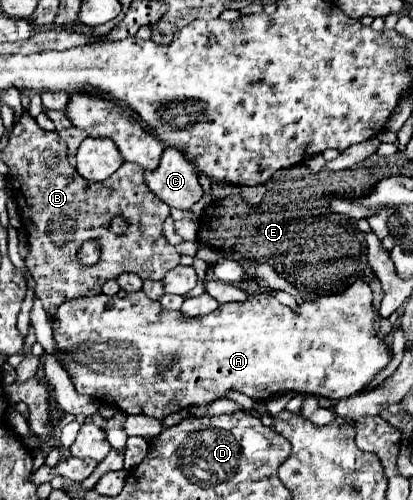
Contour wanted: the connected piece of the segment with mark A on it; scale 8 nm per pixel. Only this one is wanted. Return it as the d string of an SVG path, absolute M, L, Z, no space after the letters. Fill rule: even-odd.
M357 280L349 288L345 288L343 292L323 294L323 296L317 296L313 300L301 300L297 304L297 308L291 310L289 306L283 306L281 302L277 302L269 292L255 292L255 294L249 294L249 298L243 300L243 302L219 304L219 308L215 312L211 312L207 316L201 316L201 318L187 318L177 310L167 310L157 300L147 298L143 290L129 292L125 298L107 296L107 294L81 296L81 298L71 298L71 300L63 302L61 308L57 310L55 318L51 318L53 338L55 338L55 344L57 344L55 358L61 364L61 368L69 374L69 378L73 380L75 390L79 394L91 396L91 398L95 398L103 404L109 404L109 406L119 406L125 414L147 414L147 416L153 416L153 418L159 418L159 420L163 420L167 414L177 412L185 406L205 406L207 402L221 398L227 390L239 390L239 392L247 394L249 398L257 398L257 400L269 400L271 396L277 396L279 392L313 394L313 396L325 396L325 398L341 400L341 398L349 398L349 396L355 396L355 394L363 392L373 382L373 378L381 370L387 368L387 364L393 358L393 354L389 350L389 344L379 334L381 316L375 312L371 296L373 296L371 286L365 280Z

